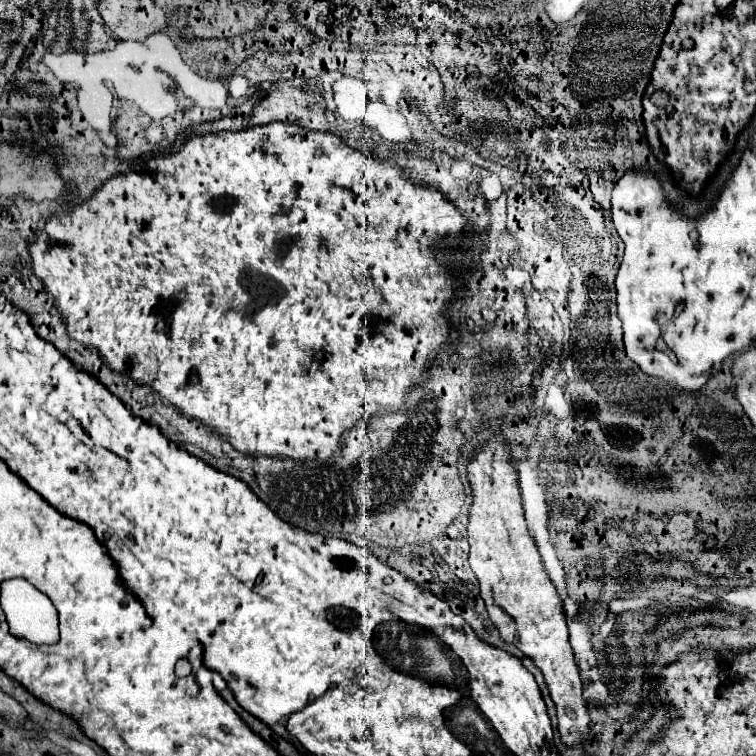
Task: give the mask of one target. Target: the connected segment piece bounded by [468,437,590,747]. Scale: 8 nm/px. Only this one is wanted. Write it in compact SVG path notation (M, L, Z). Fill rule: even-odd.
M492 437L468 463L468 479L474 493L468 519L470 567L480 583L480 597L500 637L516 645L542 671L550 697L558 709L558 731L566 747L582 747L590 735L588 707L582 697L582 681L568 641L564 607L548 579L540 553L528 535L518 475L502 437Z

